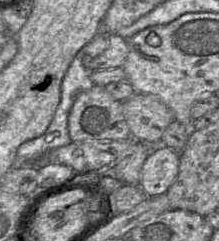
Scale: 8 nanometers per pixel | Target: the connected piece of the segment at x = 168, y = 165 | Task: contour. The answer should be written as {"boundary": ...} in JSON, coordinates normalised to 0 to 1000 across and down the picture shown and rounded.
{"boundary":[[[744,602],[689,610],[635,772],[671,817],[753,805],[813,730],[822,639]]]}

